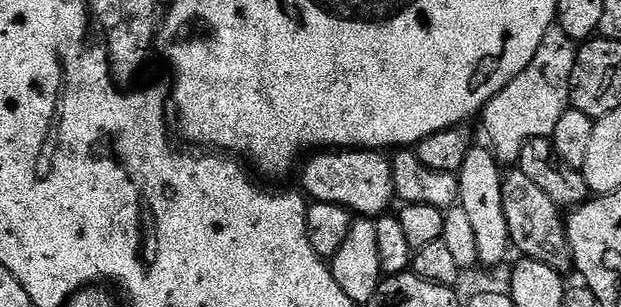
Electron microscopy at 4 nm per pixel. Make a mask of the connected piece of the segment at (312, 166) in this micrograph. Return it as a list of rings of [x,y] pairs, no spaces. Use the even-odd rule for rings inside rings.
[[[320,150],[307,159],[303,161],[304,173],[300,176],[299,187],[309,201],[337,204],[360,218],[379,218],[394,204],[392,161],[383,151]]]

